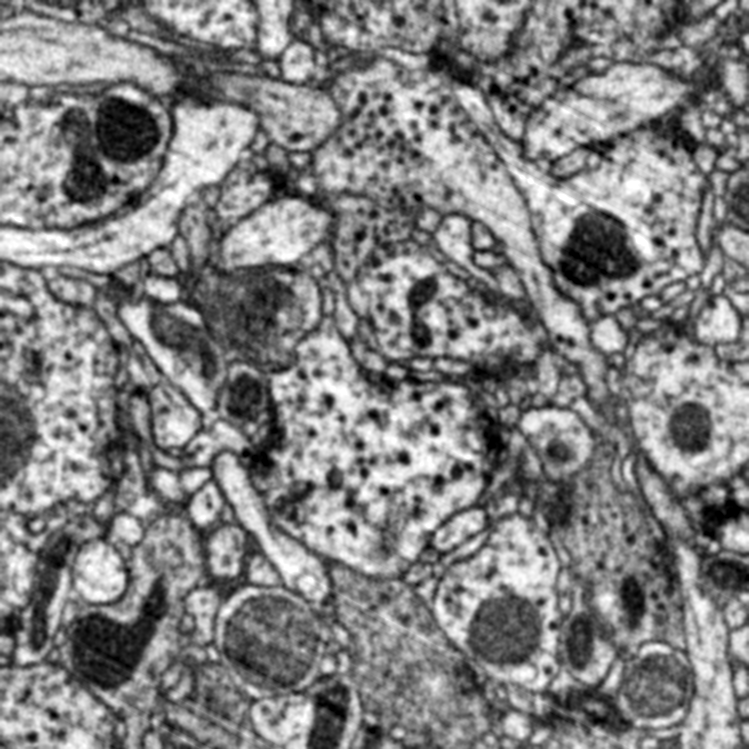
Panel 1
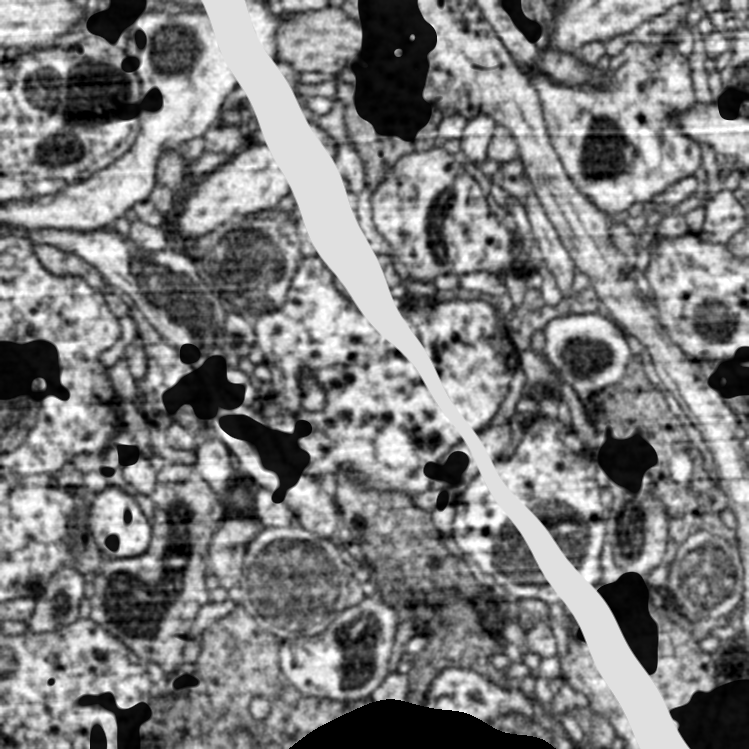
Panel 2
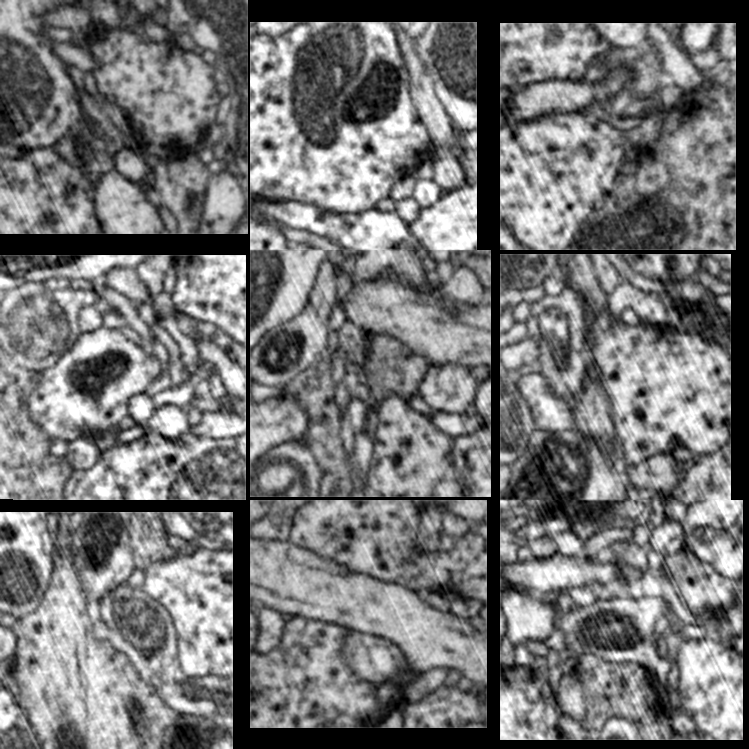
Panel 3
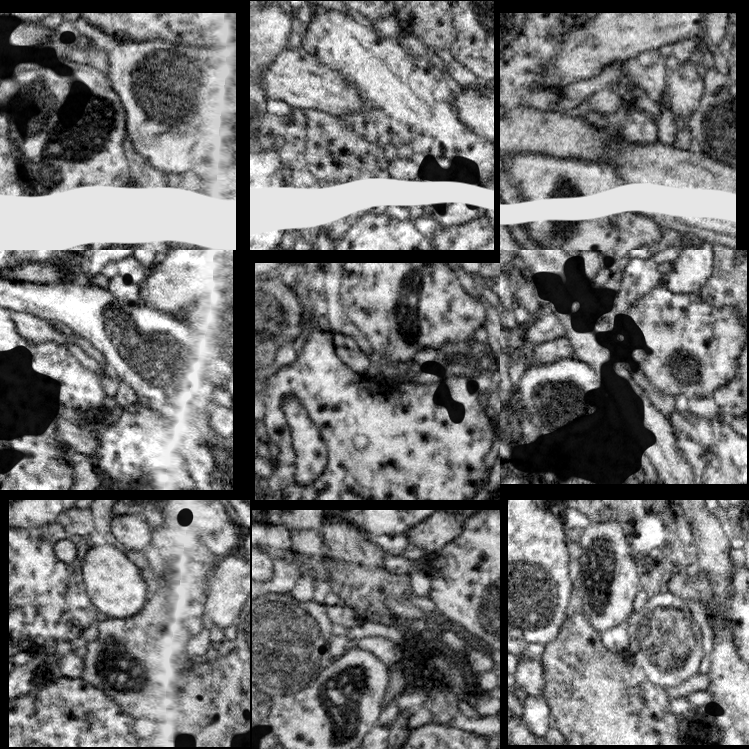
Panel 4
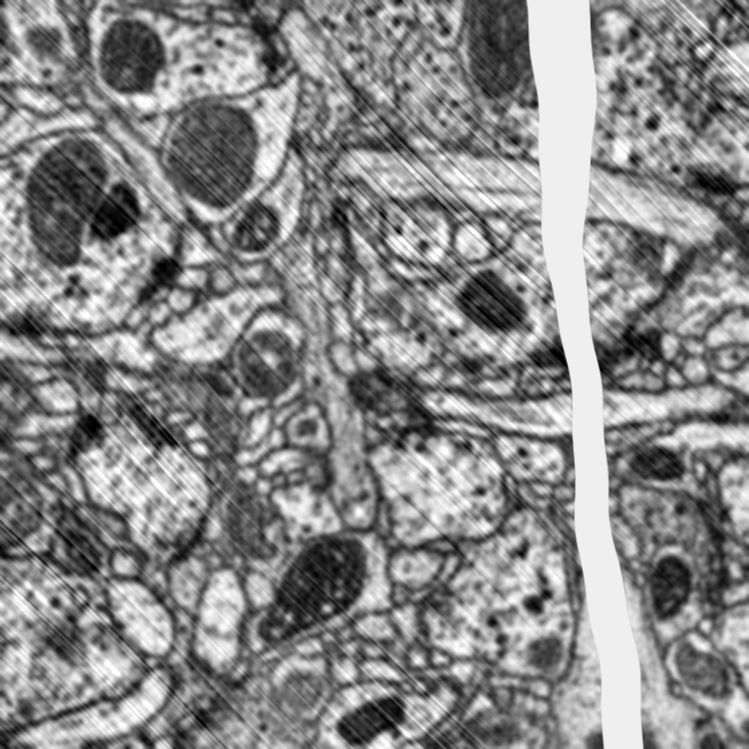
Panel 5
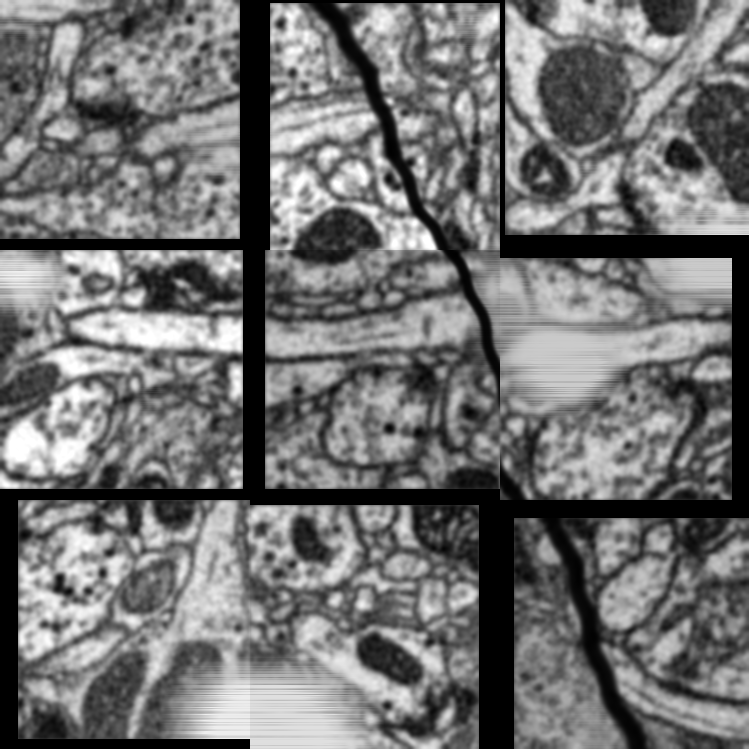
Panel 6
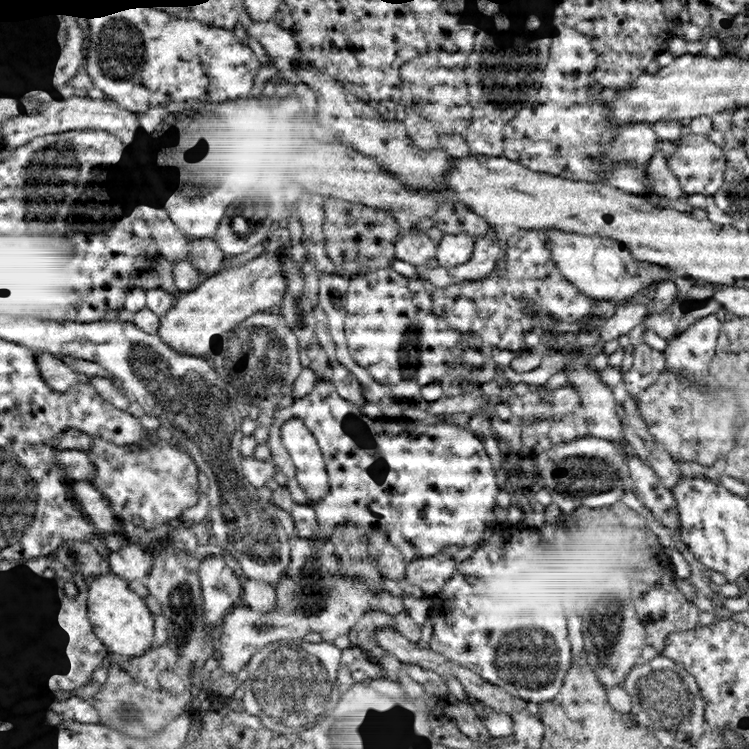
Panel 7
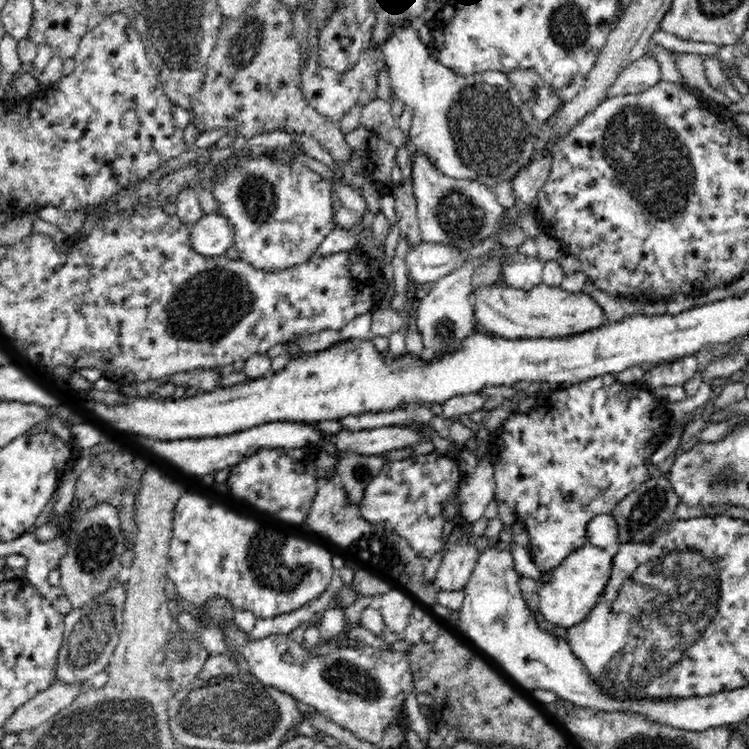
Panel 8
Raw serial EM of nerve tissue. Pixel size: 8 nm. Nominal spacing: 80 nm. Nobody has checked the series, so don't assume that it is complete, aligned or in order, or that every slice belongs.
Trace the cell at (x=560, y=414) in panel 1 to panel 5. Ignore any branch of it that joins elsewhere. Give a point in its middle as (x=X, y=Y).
(x=665, y=463)

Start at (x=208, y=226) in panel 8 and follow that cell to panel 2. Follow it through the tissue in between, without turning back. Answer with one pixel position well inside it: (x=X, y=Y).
(x=478, y=132)

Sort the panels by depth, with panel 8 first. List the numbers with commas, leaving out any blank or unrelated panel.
8, 6, 5, 3, 7, 4, 2, 1

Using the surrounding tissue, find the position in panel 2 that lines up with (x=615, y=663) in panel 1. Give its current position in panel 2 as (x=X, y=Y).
(x=667, y=558)

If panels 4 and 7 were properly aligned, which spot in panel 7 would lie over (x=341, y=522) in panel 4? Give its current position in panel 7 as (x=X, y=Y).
(x=351, y=559)

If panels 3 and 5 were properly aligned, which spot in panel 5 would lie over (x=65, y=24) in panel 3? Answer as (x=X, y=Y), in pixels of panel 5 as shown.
(x=54, y=435)

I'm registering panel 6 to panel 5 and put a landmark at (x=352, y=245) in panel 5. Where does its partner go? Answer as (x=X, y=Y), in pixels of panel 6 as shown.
(x=453, y=199)

